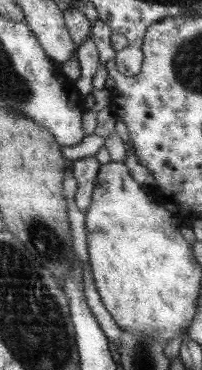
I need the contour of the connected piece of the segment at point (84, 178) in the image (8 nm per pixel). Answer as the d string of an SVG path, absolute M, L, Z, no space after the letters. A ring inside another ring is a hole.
M86 156L80 158L69 165L72 174L77 182L77 189L74 194L74 202L81 212L86 212L86 207L90 203L92 189L95 183L95 178L100 165L95 156Z

